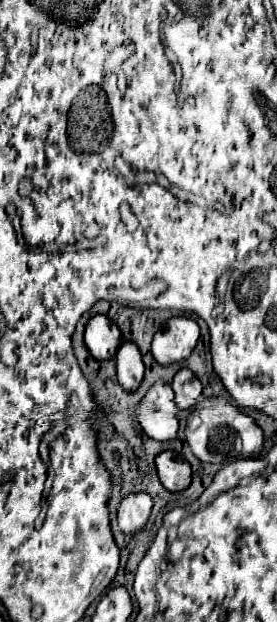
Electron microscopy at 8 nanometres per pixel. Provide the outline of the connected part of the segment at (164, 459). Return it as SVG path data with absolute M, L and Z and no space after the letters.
M165 451L155 459L155 463L157 463L161 485L167 491L179 493L179 491L185 491L189 487L189 483L191 483L191 467L179 455L175 455L173 451Z

